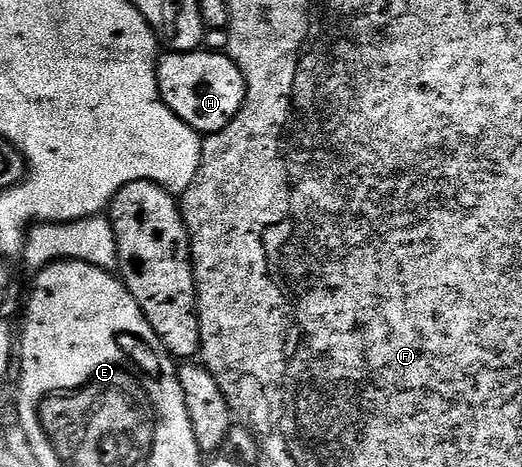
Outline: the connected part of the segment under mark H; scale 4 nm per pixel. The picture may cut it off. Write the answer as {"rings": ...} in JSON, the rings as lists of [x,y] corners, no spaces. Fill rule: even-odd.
{"rings":[[[199,48],[187,54],[166,52],[159,57],[158,91],[172,113],[199,135],[209,136],[220,132],[238,115],[246,99],[246,81],[229,54]]]}

